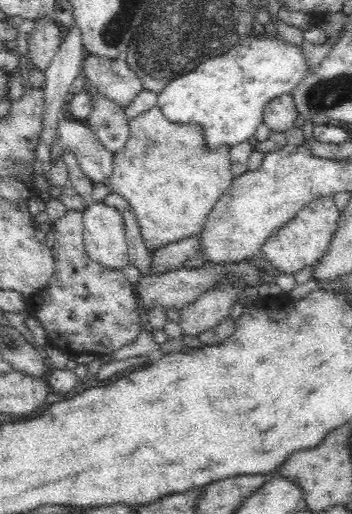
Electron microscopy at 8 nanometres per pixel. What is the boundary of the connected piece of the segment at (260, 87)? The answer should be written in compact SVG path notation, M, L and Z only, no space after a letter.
M251 33L241 37L226 53L212 56L189 72L173 77L158 92L156 104L170 122L199 123L209 150L218 149L221 145L233 146L254 136L257 126L263 123L265 105L279 95L289 94L309 70L303 47L283 41L279 34Z

